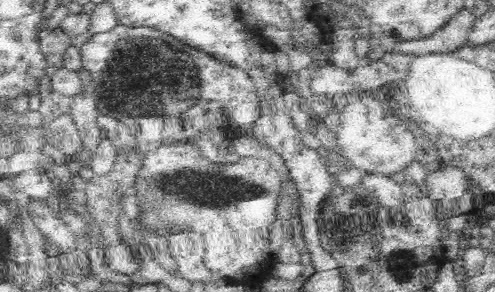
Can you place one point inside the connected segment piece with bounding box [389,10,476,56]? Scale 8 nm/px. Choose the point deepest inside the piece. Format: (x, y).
(454, 35)

